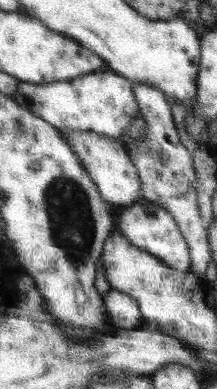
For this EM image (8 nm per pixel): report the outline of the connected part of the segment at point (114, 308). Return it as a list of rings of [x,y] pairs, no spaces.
[[[109,290],[102,295],[104,309],[108,314],[107,320],[113,327],[137,327],[143,317],[137,301],[127,293],[119,290]]]

